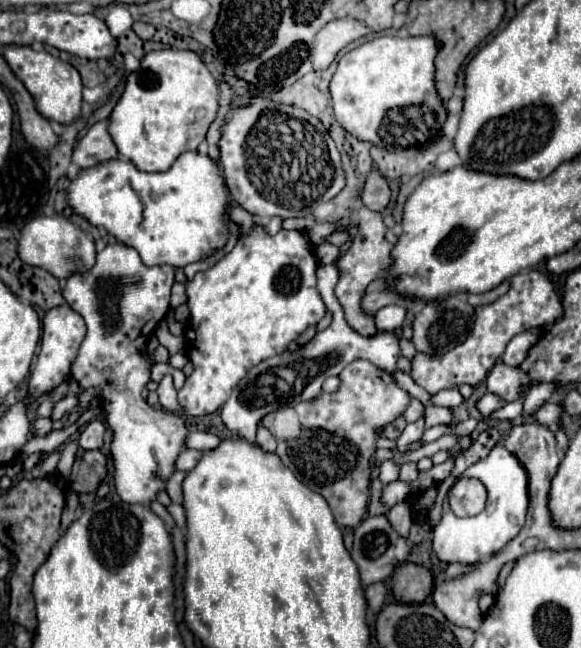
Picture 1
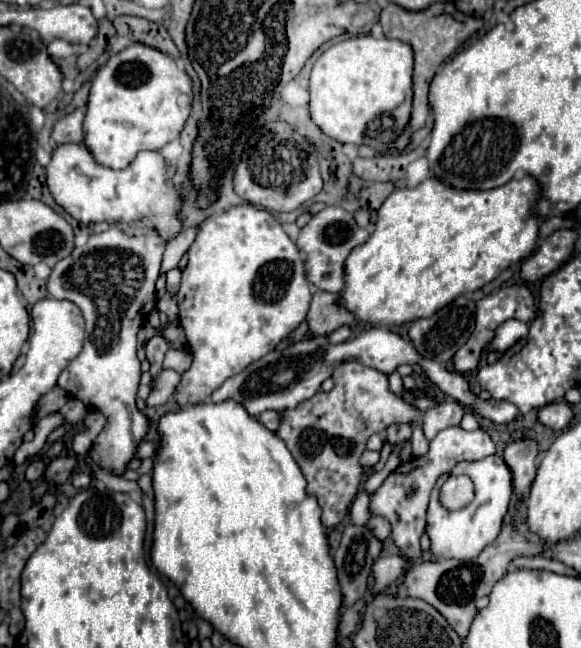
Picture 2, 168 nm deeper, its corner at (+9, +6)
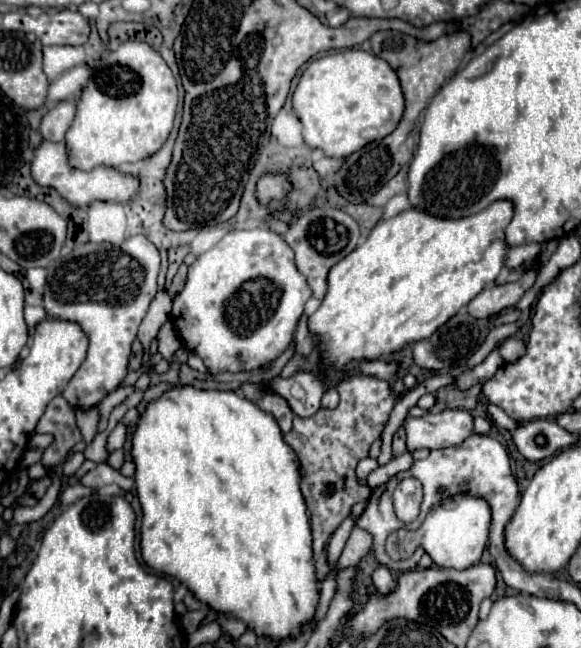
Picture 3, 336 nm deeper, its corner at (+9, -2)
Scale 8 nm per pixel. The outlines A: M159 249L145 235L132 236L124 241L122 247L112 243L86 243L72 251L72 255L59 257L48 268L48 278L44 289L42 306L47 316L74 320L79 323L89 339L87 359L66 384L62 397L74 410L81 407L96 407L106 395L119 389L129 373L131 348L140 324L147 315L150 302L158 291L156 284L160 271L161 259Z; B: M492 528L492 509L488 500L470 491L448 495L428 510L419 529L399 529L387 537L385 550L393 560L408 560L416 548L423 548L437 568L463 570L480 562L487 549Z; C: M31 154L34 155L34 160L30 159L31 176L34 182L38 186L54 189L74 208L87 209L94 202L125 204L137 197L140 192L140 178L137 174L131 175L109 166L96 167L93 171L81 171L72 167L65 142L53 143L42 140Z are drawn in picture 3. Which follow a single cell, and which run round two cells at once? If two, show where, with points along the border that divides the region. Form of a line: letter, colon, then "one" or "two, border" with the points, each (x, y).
A: one
B: one
C: one

